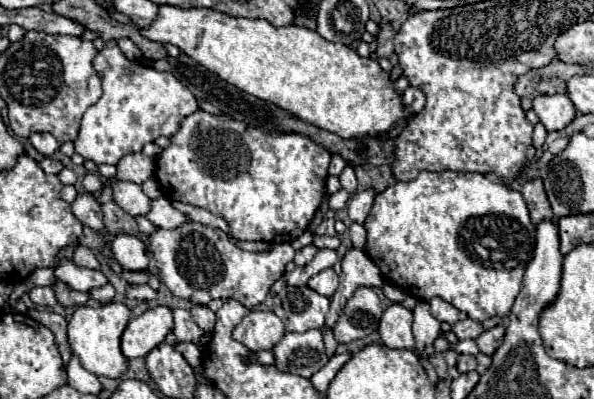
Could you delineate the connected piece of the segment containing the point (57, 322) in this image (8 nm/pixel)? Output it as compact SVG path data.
M36 309L30 311L30 317L36 319L38 323L46 325L54 333L56 345L58 345L60 355L62 355L62 361L64 361L64 365L68 365L68 361L72 357L72 351L70 351L70 345L66 341L66 325L68 325L66 319L58 313L54 313L54 311L36 311Z

